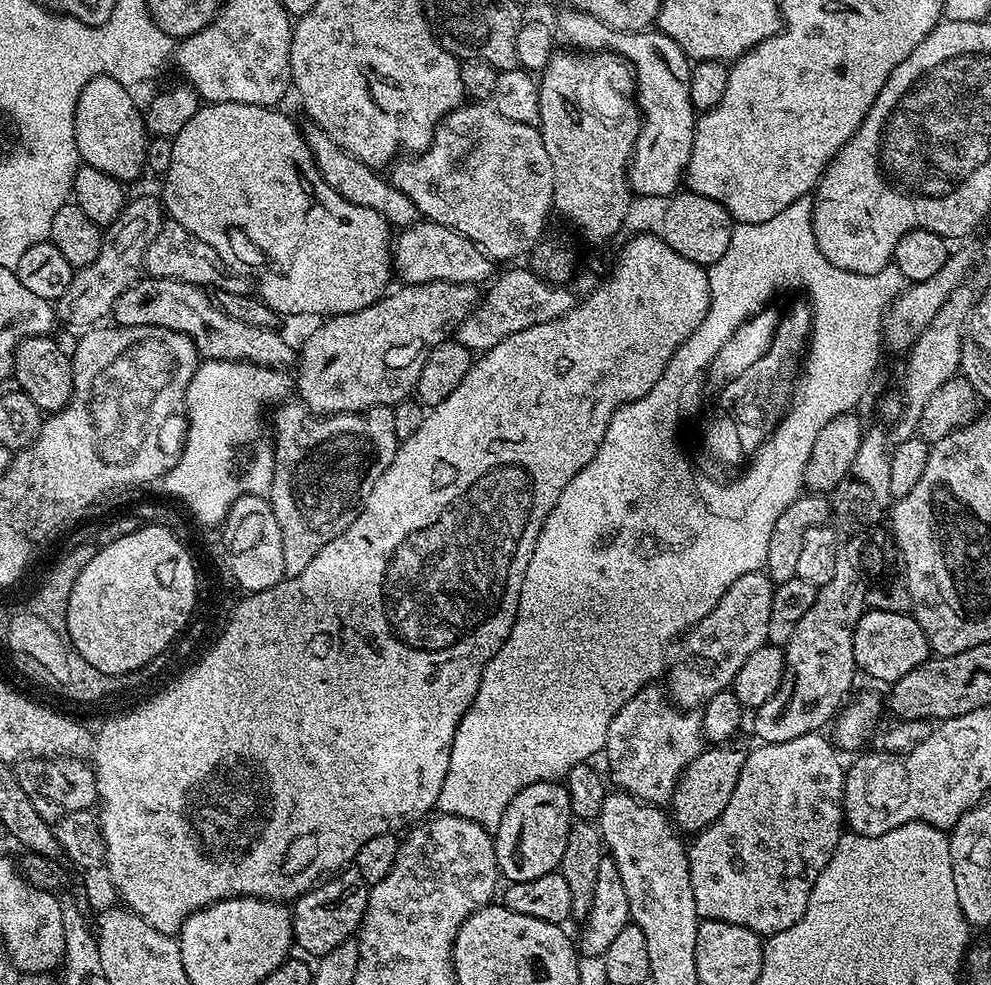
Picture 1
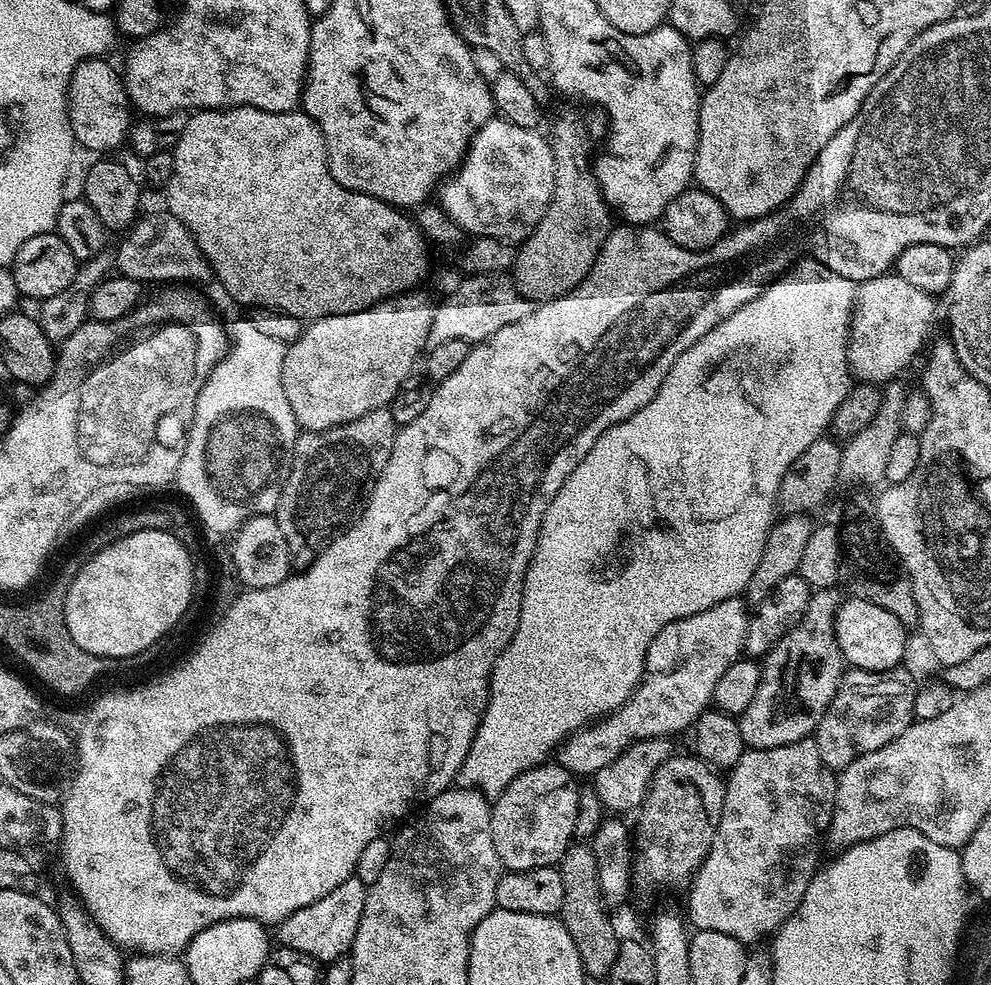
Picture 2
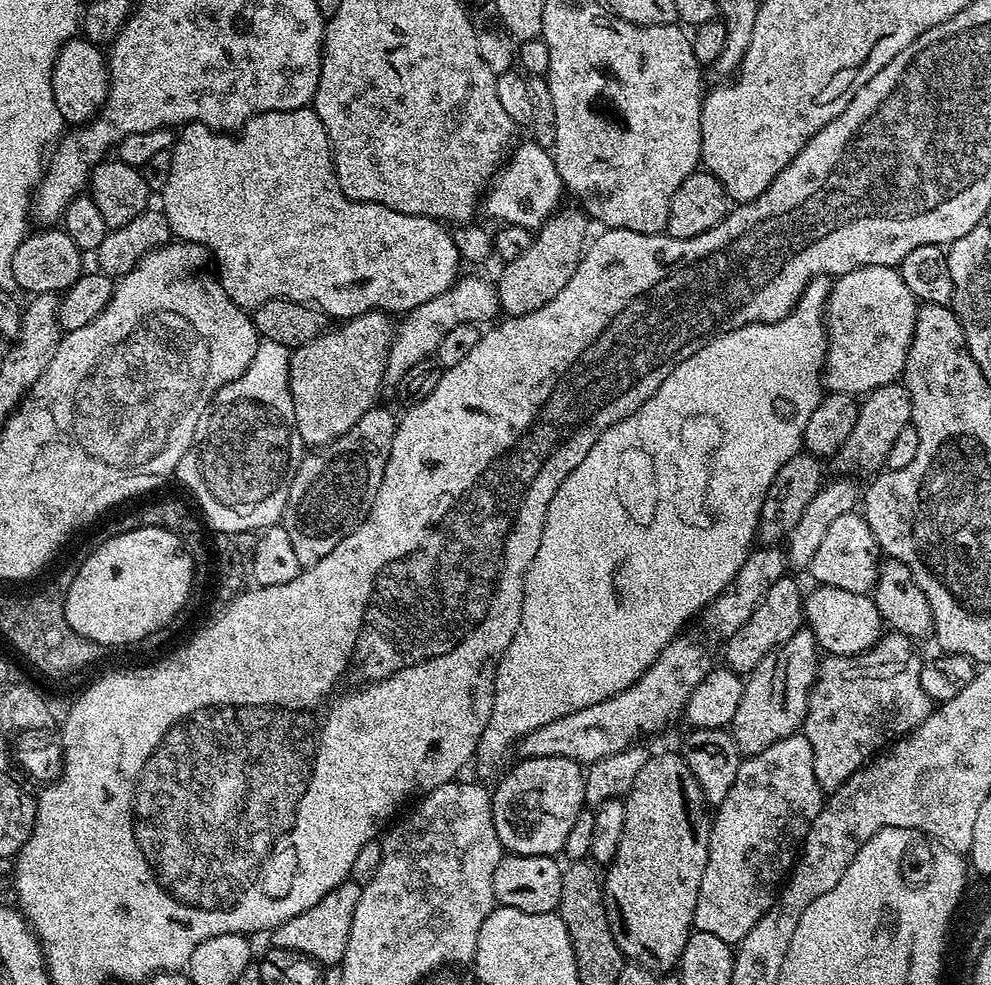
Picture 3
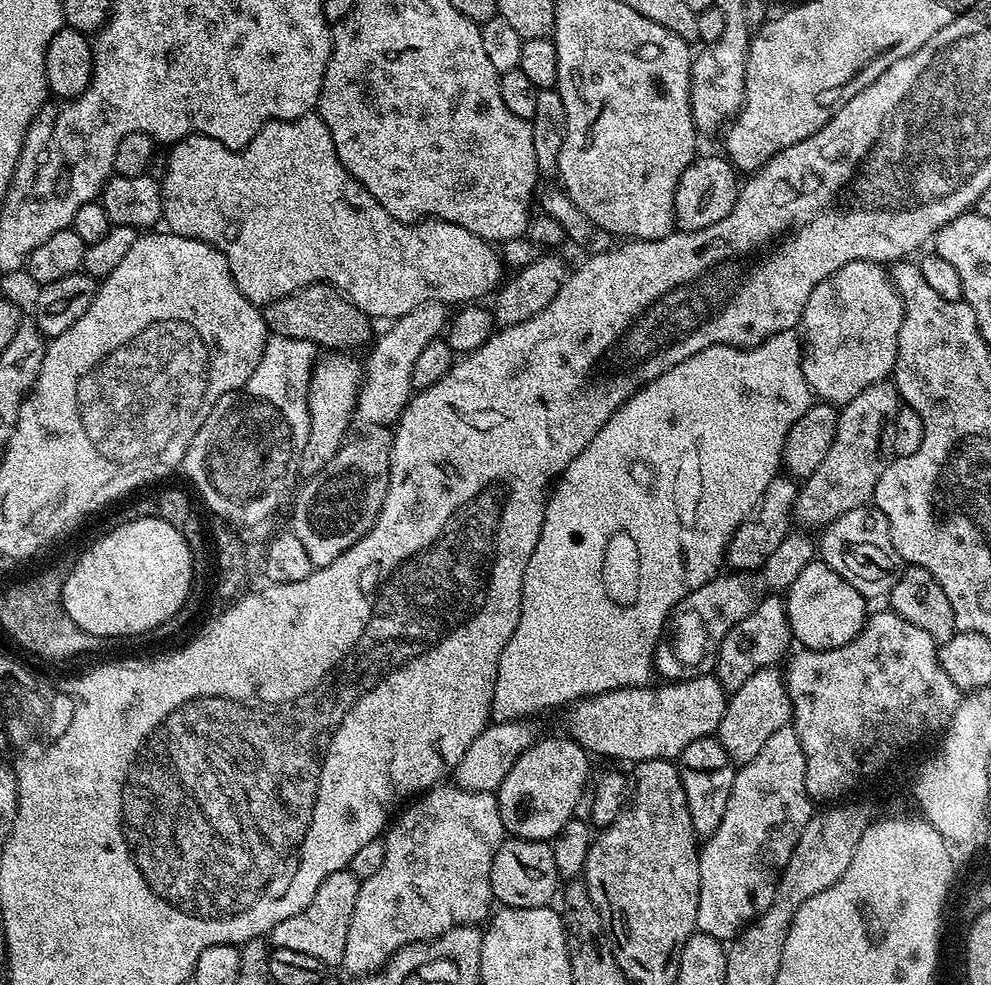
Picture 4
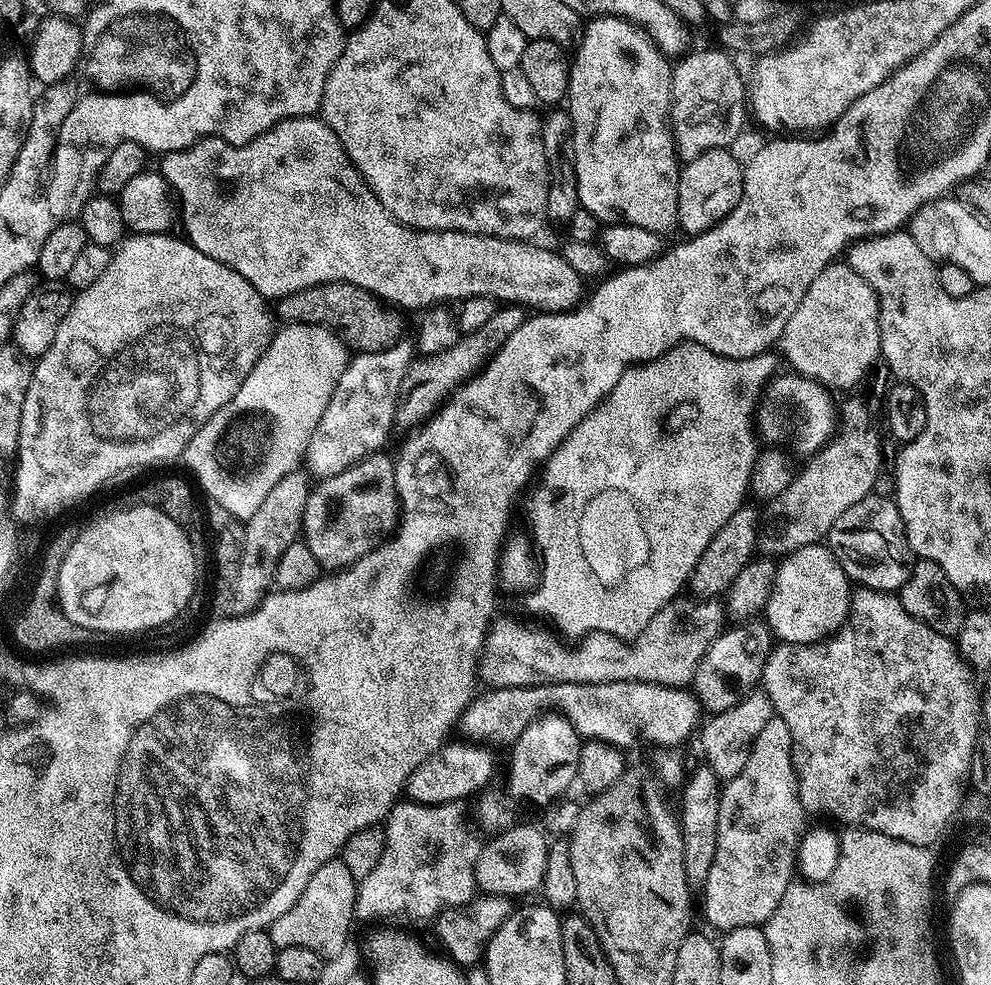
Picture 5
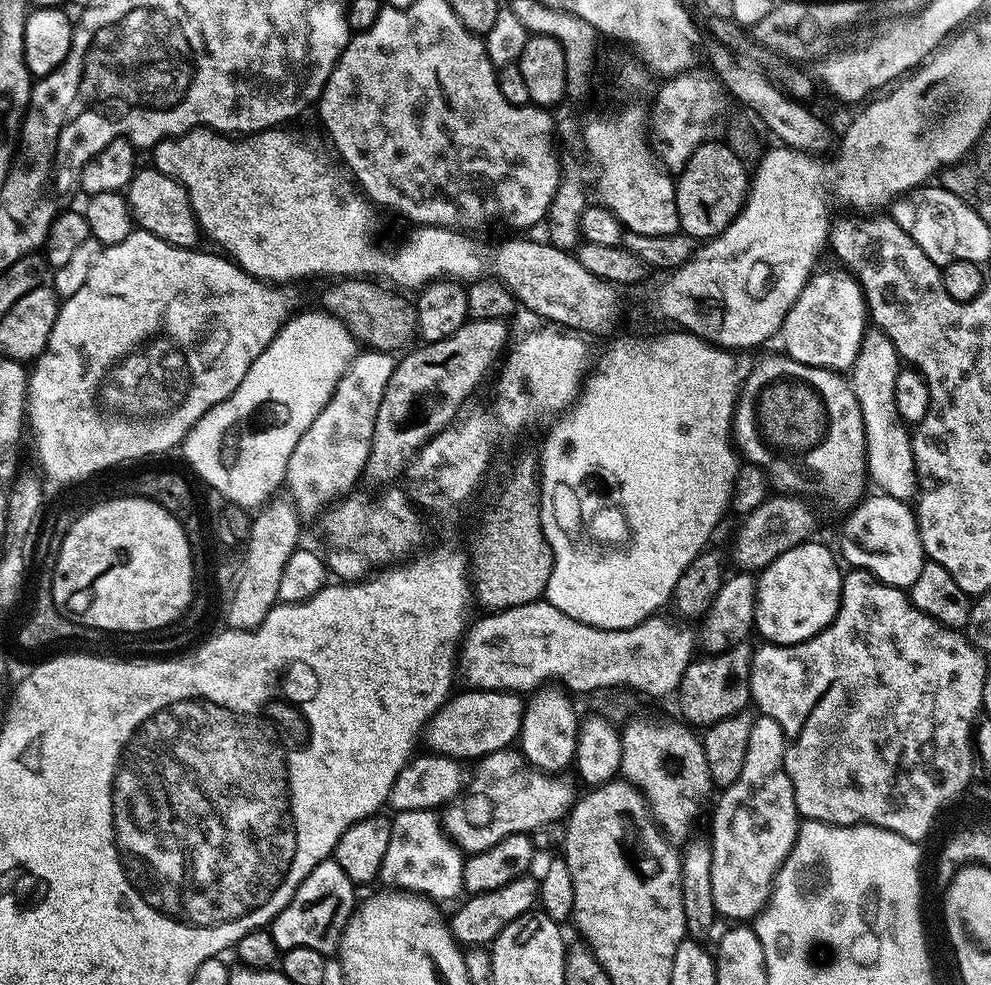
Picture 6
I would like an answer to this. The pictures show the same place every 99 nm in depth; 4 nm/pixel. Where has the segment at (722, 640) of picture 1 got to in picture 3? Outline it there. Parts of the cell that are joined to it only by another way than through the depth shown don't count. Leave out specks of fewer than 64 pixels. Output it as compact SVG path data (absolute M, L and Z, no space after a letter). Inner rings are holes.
M681 634L660 651L642 678L622 690L622 694L614 694L614 698L606 702L594 702L594 706L586 706L586 710L574 710L574 714L546 722L546 726L523 736L514 749L515 755L520 758L561 756L581 766L606 760L610 754L633 747L639 736L660 732L667 724L674 723L676 719L679 721L690 694L694 694L713 667L714 661L707 646L700 640L691 640L687 634Z

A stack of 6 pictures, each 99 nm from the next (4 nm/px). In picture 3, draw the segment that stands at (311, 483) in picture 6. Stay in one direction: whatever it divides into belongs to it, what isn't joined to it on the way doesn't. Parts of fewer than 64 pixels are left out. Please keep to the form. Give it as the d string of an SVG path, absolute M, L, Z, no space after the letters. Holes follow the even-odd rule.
M461 275L455 284L450 285L442 294L430 298L430 302L422 302L414 310L403 313L404 320L395 325L392 338L392 349L388 352L388 365L384 371L384 379L389 385L400 383L402 374L414 366L414 362L427 360L435 353L436 347L459 324L479 325L480 320L492 322L501 315L500 299L496 293L496 285L490 279L483 280L480 276Z

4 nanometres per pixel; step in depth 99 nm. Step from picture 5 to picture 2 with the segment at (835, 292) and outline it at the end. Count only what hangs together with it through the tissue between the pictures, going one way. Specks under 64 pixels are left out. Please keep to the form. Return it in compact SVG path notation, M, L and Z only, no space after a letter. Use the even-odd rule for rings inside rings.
M895 272L863 281L857 291L848 339L848 364L853 377L861 383L877 386L897 379L913 362L920 348L925 347L934 320L933 300L931 293L915 289Z

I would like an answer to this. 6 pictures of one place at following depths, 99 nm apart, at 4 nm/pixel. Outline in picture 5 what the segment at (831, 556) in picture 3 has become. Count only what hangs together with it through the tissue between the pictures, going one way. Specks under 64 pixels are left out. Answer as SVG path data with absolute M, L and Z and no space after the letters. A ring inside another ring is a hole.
M879 494L862 498L828 531L826 547L842 566L849 581L879 592L895 593L912 573L914 553L904 537L904 523L896 509L895 499Z

